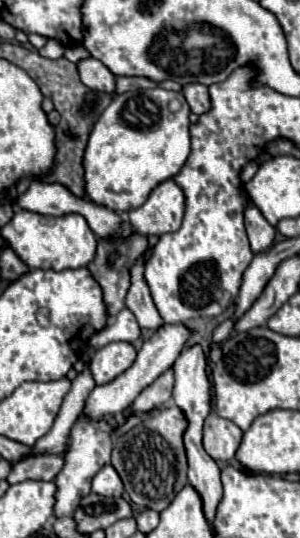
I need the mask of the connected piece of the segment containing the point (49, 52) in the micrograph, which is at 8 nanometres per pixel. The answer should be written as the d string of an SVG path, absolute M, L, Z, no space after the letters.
M49 38L47 44L39 50L39 54L45 56L45 58L61 58L63 52L65 52L65 46L59 40L55 40L55 38Z

